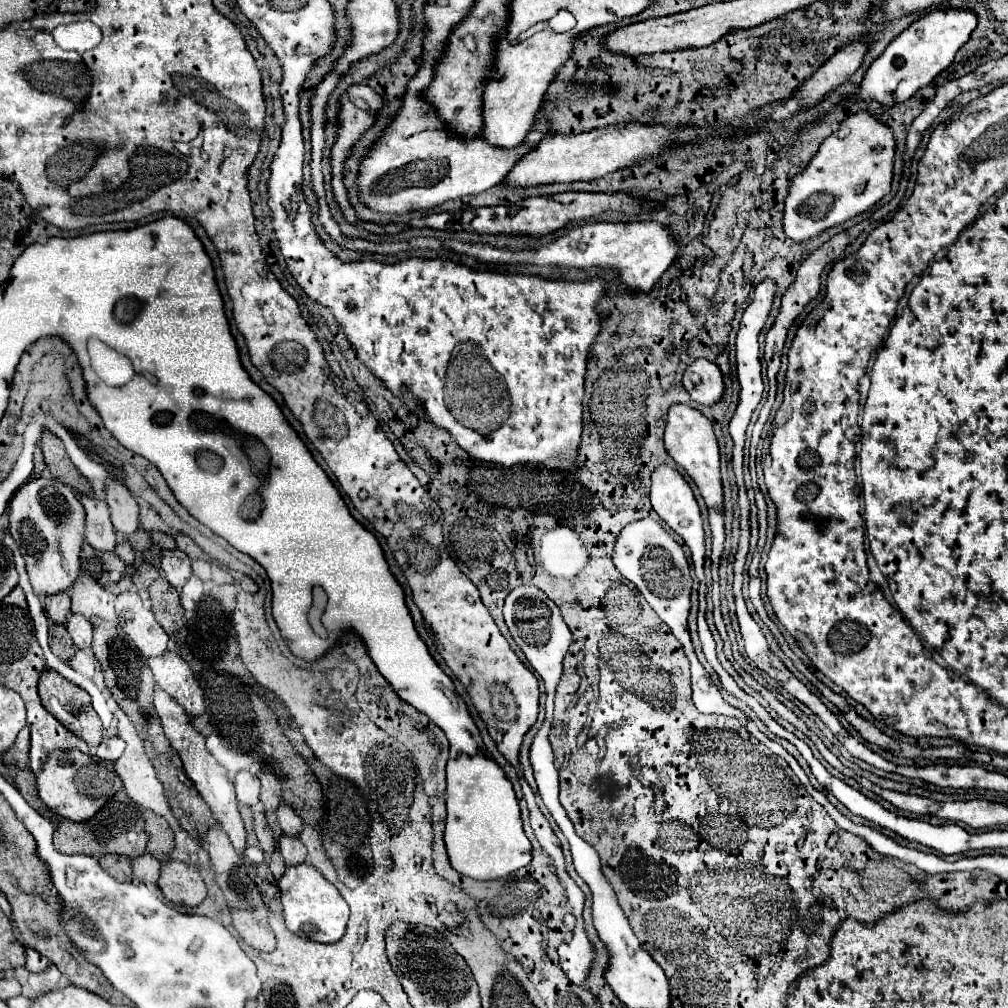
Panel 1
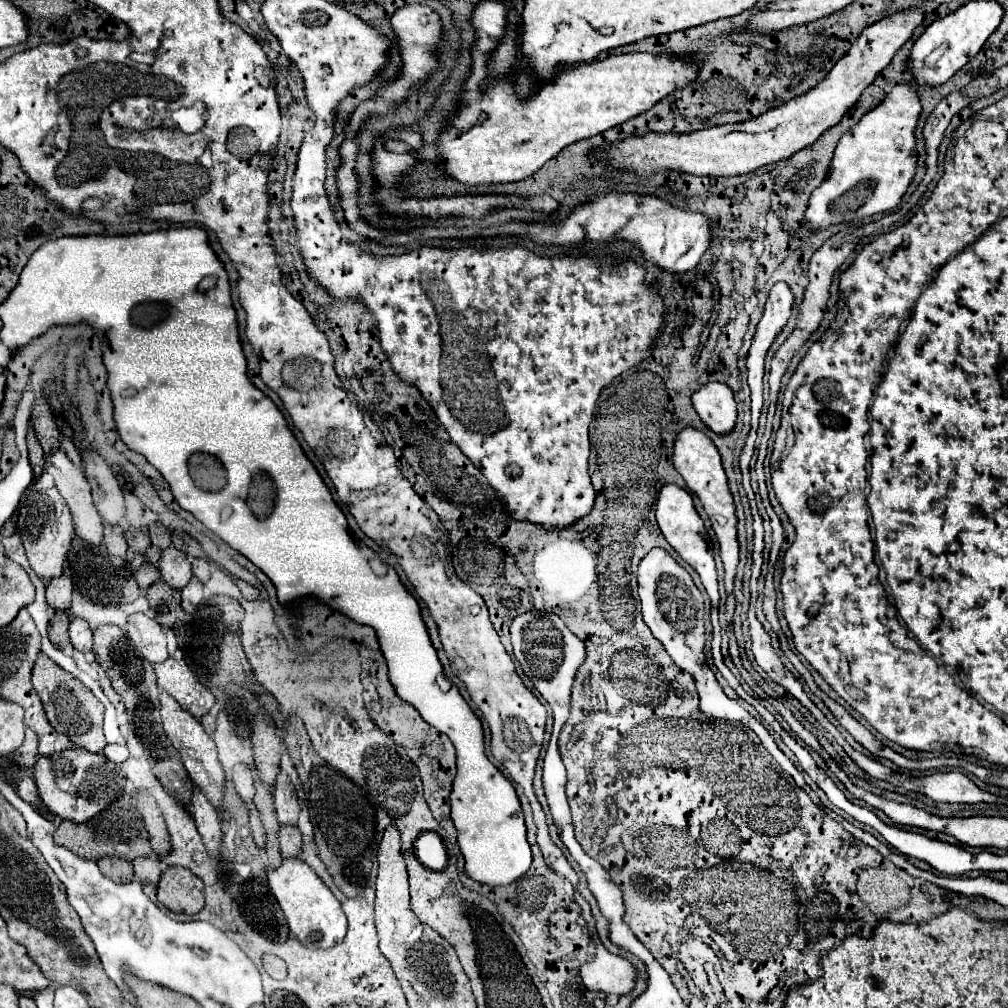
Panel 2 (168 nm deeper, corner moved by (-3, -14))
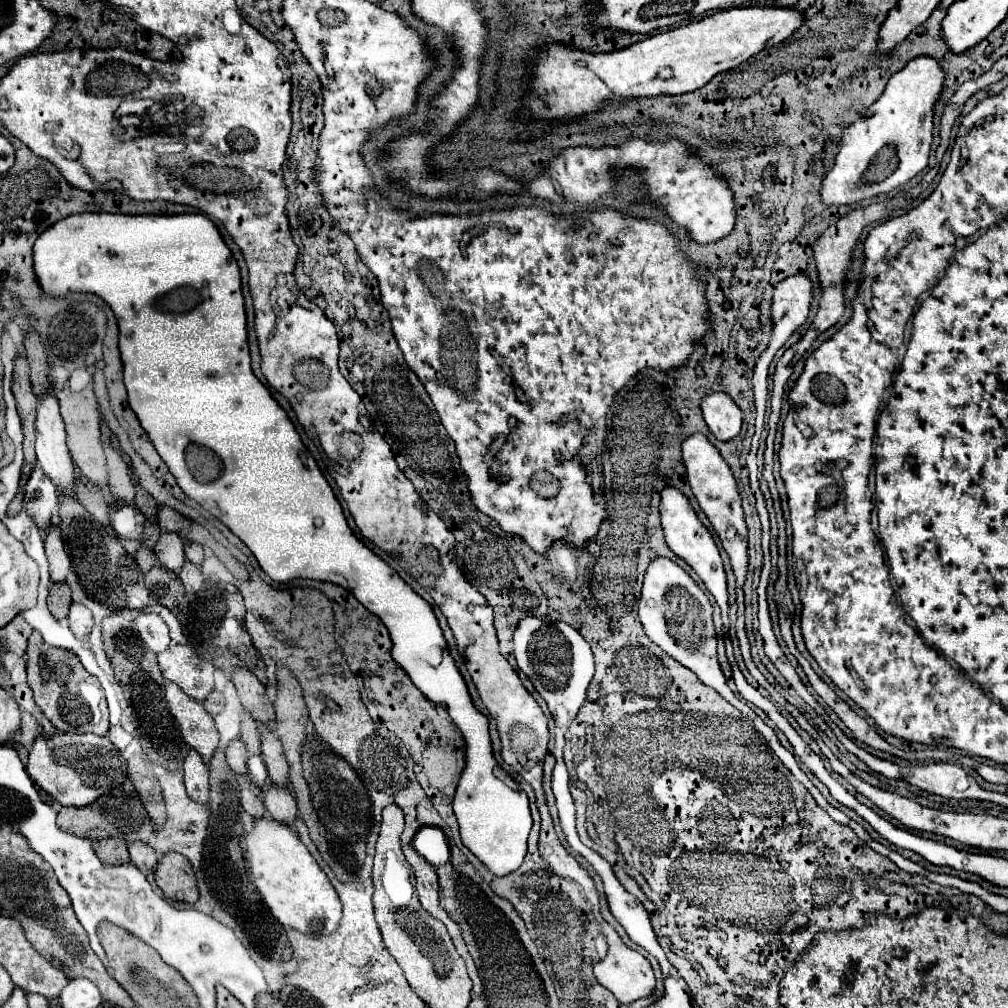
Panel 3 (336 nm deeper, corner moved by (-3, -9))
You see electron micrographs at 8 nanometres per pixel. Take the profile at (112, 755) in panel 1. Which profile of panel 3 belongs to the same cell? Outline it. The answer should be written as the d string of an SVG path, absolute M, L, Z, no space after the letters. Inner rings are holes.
M112 727L112 729L108 731L108 737L110 737L110 741L112 741L120 751L124 751L124 749L128 747L128 743L132 741L132 735L128 735L122 727Z

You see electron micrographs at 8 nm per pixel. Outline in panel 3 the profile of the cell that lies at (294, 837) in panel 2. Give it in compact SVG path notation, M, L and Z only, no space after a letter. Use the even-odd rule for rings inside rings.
M270 787L264 799L266 813L270 819L276 819L288 827L294 825L296 821L296 803L290 801L290 791L288 789L278 789Z

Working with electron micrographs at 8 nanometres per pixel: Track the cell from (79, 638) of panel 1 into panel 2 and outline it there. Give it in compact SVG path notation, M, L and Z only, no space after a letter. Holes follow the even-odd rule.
M72 618L70 622L70 642L80 652L92 650L92 630L84 618Z

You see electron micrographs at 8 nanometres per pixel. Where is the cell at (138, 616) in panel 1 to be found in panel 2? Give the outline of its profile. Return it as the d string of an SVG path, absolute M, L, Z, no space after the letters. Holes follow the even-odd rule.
M134 614L130 616L130 630L128 630L136 650L140 656L150 660L152 664L164 662L168 658L166 650L166 636L162 632L162 626L148 618L146 614Z

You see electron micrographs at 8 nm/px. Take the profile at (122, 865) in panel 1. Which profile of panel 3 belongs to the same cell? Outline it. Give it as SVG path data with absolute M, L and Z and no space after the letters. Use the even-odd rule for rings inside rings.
M110 837L94 843L94 851L104 865L126 865L130 863L126 841L120 837Z

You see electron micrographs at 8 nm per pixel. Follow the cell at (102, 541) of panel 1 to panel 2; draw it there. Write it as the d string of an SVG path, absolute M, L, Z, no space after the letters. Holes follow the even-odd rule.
M58 446L54 452L46 454L44 470L54 476L54 484L62 494L62 498L66 500L72 512L76 534L88 544L98 546L102 542L102 520L92 502L90 484L84 478L82 468L78 468L66 456L64 448Z

